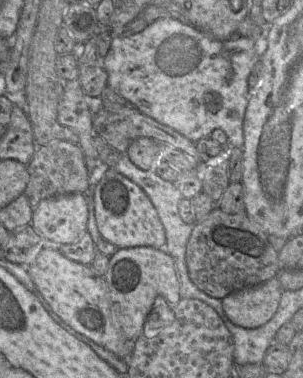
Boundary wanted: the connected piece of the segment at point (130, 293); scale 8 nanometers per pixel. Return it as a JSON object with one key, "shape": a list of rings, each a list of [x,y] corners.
{"shape":[[[142,245],[118,248],[110,256],[104,278],[116,325],[125,336],[132,340],[138,337],[157,296],[163,296],[170,304],[177,304],[180,299],[176,269],[166,247]]]}

